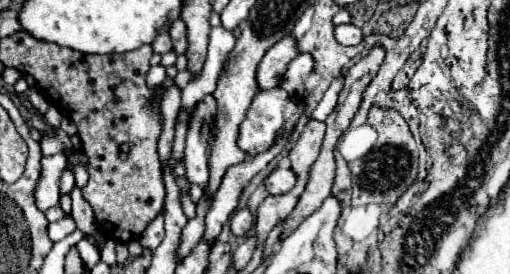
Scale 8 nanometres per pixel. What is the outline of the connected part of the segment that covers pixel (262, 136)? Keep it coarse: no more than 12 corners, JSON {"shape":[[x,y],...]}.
{"shape":[[257,91],[239,125],[247,159],[267,151],[285,125],[289,93]]}

